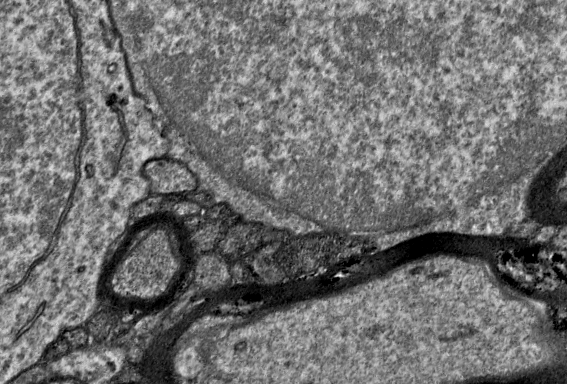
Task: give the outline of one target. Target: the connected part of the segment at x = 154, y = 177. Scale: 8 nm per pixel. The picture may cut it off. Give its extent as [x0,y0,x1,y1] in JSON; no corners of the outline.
[142,157,197,195]

